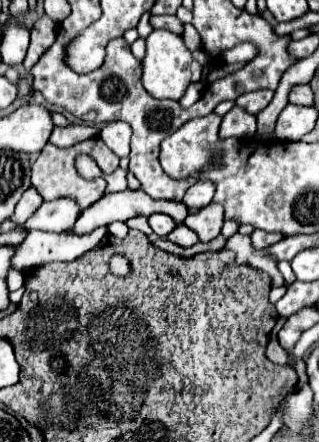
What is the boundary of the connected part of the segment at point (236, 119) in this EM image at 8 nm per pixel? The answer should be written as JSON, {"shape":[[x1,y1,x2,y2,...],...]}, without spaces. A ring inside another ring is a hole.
{"shape":[[235,106,231,112,227,112,223,116,219,136,221,136,221,140,225,140,229,136,233,136,233,138,251,138,256,131,256,116,241,110,239,106]]}

